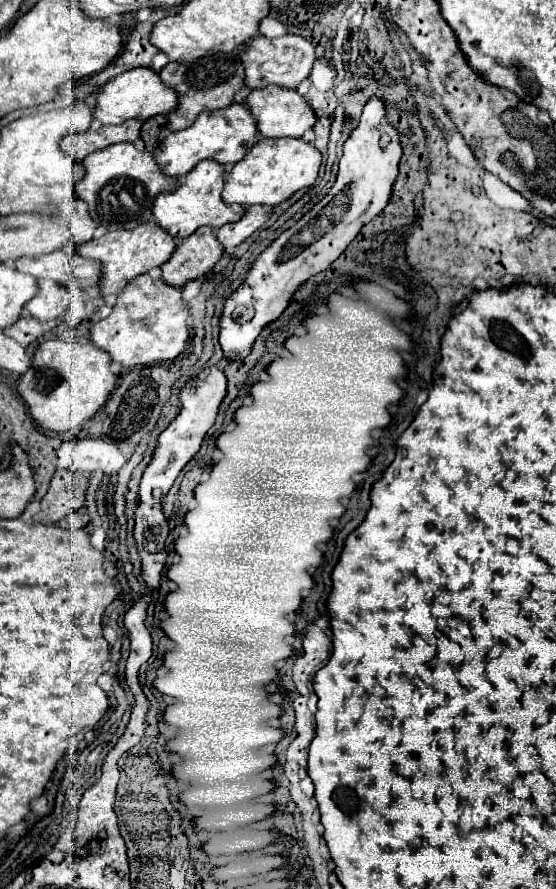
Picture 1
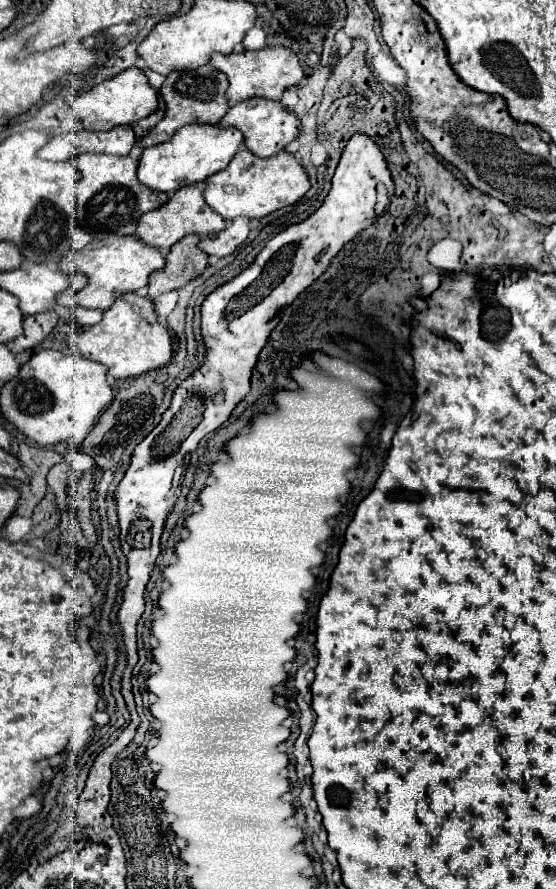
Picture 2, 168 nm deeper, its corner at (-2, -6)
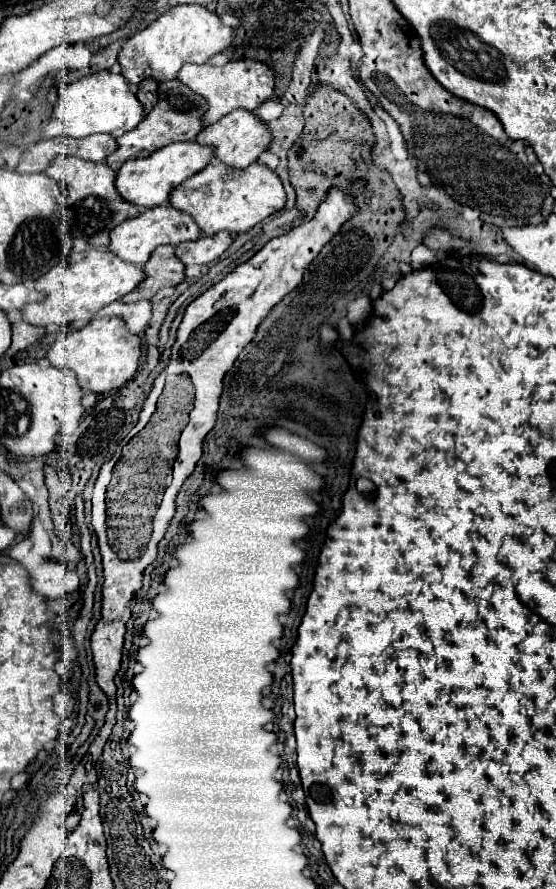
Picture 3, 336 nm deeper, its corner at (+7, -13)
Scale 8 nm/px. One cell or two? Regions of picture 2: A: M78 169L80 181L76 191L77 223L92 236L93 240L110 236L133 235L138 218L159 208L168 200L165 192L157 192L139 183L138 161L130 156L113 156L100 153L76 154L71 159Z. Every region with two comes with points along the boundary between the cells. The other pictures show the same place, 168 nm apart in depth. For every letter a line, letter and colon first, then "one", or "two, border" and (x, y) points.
A: one

